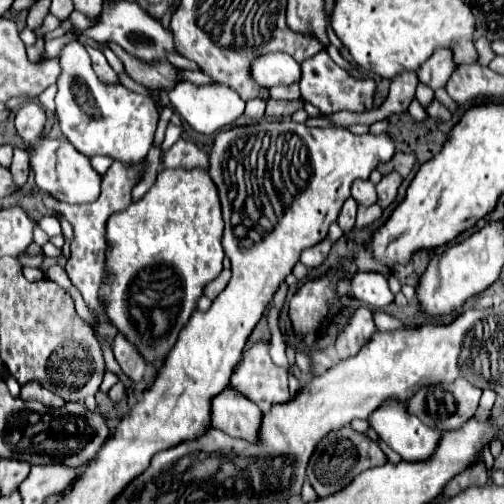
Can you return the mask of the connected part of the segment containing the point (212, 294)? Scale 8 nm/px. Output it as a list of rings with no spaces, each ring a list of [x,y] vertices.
[[[223,269],[221,275],[219,275],[215,281],[211,281],[211,283],[207,285],[205,295],[207,295],[209,299],[215,299],[215,297],[225,289],[225,283],[229,283],[229,277],[231,277],[231,271],[229,271],[229,269]]]

